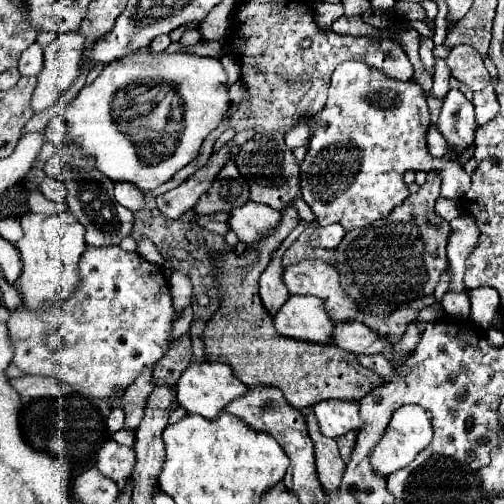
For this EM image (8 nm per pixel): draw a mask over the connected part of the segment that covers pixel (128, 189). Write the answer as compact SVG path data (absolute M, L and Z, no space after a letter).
M126 181L116 183L114 197L116 201L120 201L120 205L126 205L130 211L138 211L144 207L144 193L132 183L126 183Z

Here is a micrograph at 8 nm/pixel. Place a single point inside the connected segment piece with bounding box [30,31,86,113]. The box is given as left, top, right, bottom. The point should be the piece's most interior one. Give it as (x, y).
(63, 57)

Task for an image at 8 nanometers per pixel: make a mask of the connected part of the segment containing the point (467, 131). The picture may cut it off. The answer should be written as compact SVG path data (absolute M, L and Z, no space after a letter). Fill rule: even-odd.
M450 89L442 99L438 129L446 137L448 155L462 155L474 147L474 135L478 129L474 105L464 97L462 91Z

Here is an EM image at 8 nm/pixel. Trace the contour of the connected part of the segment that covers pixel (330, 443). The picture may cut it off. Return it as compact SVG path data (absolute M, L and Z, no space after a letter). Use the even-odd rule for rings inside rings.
M312 413L304 415L312 443L314 443L314 457L316 457L316 471L318 471L318 479L322 483L324 489L328 491L336 491L344 473L346 463L340 459L338 447L334 439L328 439L320 433L316 417Z

